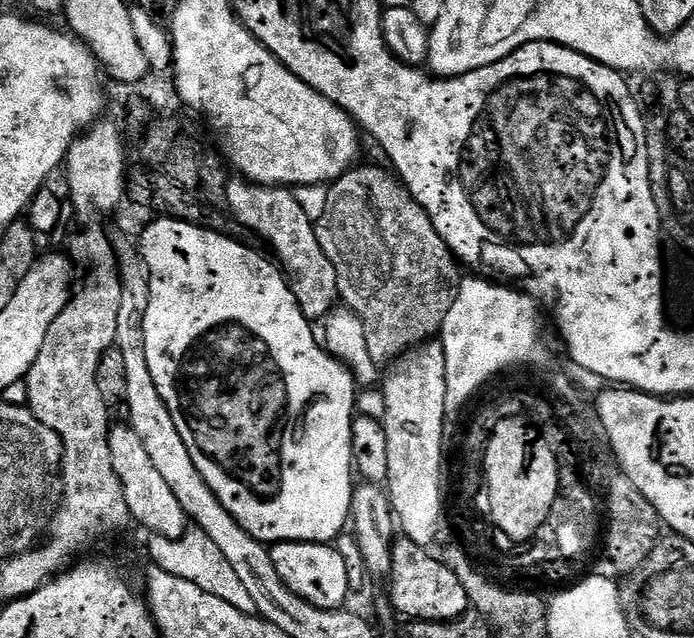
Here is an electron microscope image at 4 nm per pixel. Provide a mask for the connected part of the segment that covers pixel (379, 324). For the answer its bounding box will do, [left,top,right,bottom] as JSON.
[315,167,462,366]

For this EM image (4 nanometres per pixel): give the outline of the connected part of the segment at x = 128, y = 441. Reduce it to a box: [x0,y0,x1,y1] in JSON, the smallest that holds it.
[108,422,190,540]

